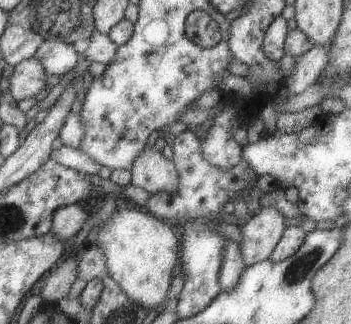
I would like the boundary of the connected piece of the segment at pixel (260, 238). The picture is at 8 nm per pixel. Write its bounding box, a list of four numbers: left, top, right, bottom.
[239,207,287,268]

